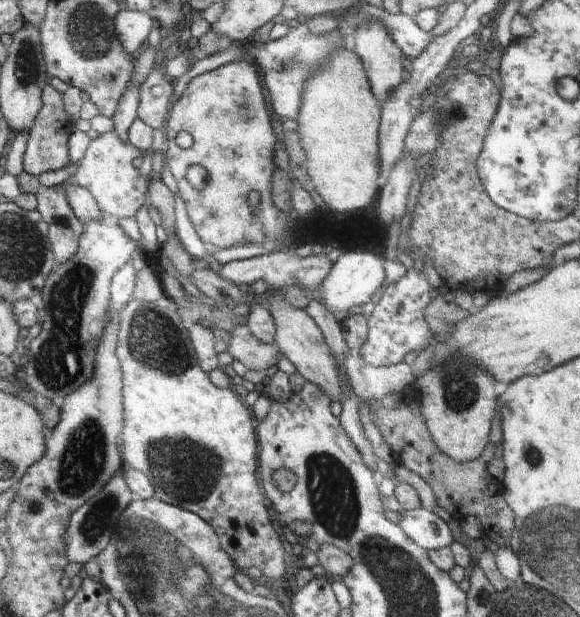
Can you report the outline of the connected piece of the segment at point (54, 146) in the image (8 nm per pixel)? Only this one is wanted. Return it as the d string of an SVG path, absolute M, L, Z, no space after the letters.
M51 85L44 87L41 100L45 107L41 109L30 129L29 144L25 155L25 171L37 176L41 173L62 169L68 165L68 161L72 161L70 153L68 153L68 139L72 139L70 135L73 135L72 129L75 124L58 123L58 121L66 121L66 113L62 109L62 95Z

